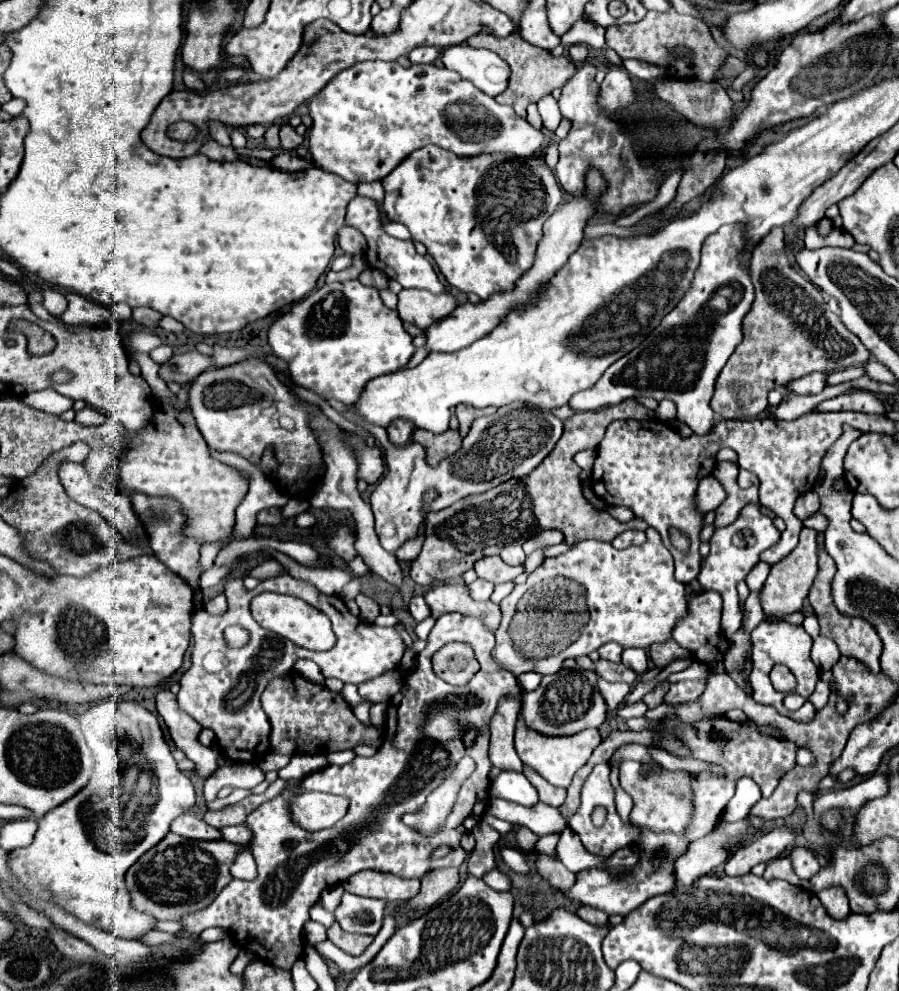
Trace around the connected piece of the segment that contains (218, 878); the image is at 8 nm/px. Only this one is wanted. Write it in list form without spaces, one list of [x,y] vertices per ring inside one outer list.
[[[168,832],[160,844],[140,856],[126,872],[124,882],[132,896],[132,908],[156,920],[178,920],[184,912],[206,908],[232,880],[230,866],[238,850],[240,844],[226,840],[188,840]]]

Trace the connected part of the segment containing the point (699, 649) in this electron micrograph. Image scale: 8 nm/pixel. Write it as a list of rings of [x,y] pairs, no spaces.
[[[700,592],[690,598],[688,608],[686,608],[686,616],[680,618],[672,630],[672,638],[682,648],[692,652],[698,662],[708,666],[708,676],[726,674],[724,658],[726,658],[726,652],[730,650],[730,646],[728,646],[728,638],[720,632],[722,630],[720,628],[720,614],[722,614],[722,596],[718,592]]]

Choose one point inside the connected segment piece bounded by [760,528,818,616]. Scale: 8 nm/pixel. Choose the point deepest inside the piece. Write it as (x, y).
(787, 585)

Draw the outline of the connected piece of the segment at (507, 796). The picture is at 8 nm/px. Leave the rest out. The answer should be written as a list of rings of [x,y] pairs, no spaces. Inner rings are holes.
[[[500,772],[496,778],[490,786],[492,796],[522,804],[526,808],[532,808],[540,802],[538,790],[526,780],[526,776],[522,772]],[[496,778],[498,778],[498,792],[496,792]]]

